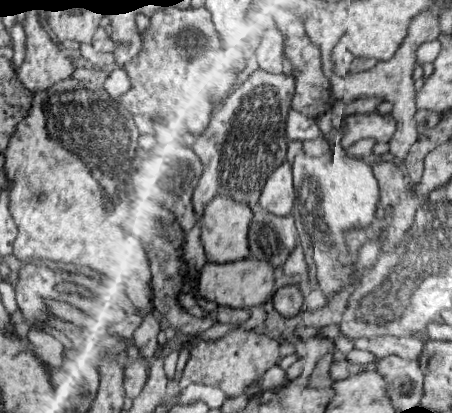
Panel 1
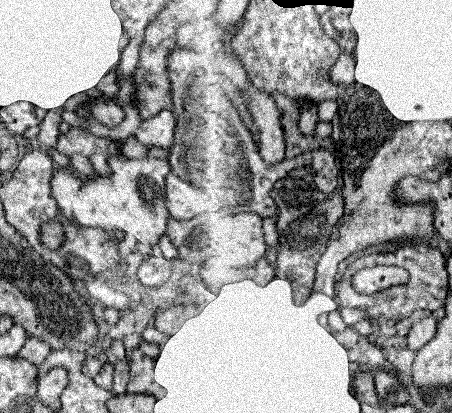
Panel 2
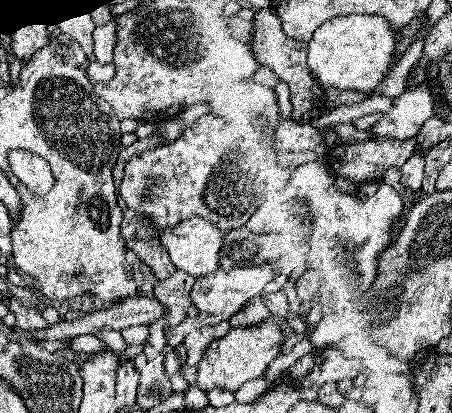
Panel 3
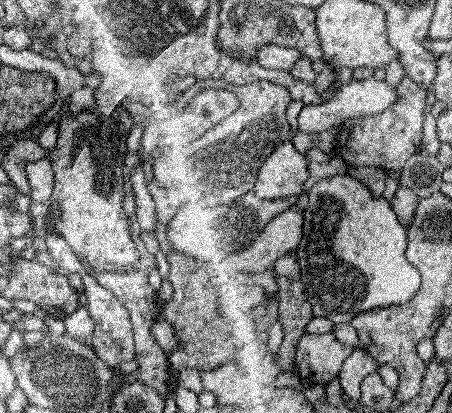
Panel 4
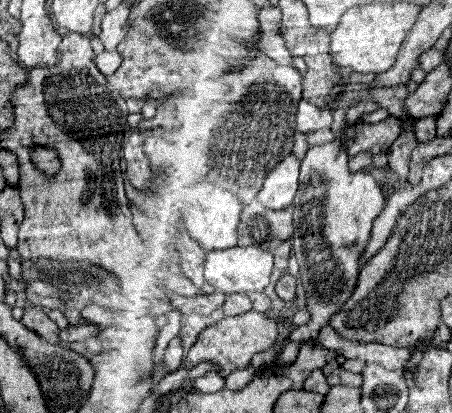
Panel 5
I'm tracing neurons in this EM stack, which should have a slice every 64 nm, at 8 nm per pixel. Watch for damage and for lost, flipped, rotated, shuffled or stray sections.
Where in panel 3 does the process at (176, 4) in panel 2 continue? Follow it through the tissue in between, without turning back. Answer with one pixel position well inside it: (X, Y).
(289, 57)

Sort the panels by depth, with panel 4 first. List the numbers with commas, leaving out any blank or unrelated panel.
4, 3, 5, 1, 2

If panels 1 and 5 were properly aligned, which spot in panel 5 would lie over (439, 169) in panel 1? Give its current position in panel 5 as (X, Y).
(440, 171)

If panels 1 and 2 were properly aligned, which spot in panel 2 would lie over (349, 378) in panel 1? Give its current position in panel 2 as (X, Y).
(98, 391)

